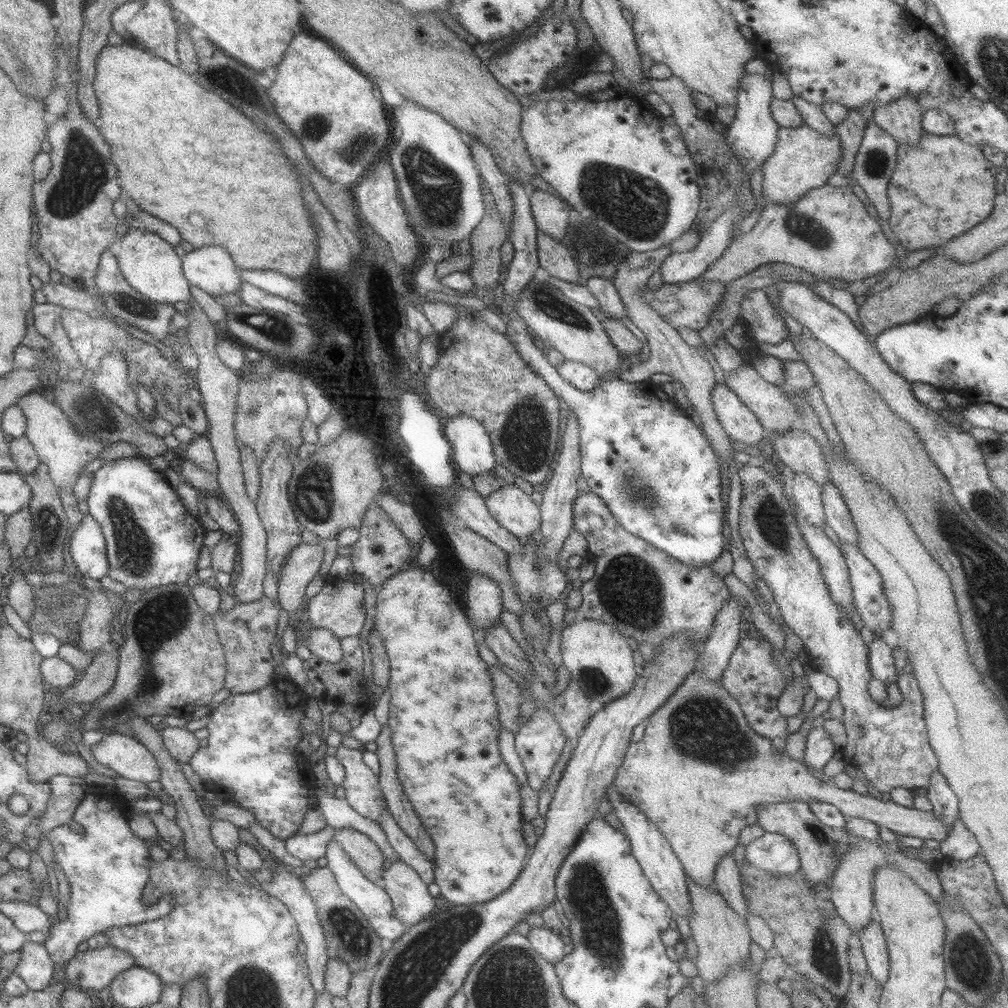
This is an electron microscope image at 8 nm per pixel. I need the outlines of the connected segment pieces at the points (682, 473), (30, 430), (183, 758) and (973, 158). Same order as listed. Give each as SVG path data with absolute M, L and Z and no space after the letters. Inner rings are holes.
M509 178L510 193L514 201L514 212L509 224L507 240L513 244L515 255L508 266L504 282L504 297L509 314L506 335L513 340L515 347L523 359L540 373L548 386L557 394L559 399L570 407L572 414L578 417L580 425L581 474L587 479L589 490L596 493L611 509L614 518L630 533L652 544L658 550L667 552L674 559L678 559L686 566L699 567L711 565L724 550L726 539L722 535L724 518L724 502L722 501L722 476L718 455L709 443L703 429L695 423L695 417L688 411L681 409L672 401L660 385L650 380L642 382L628 382L620 376L600 382L591 391L581 391L566 382L547 361L544 351L528 335L530 329L527 324L513 310L515 300L520 296L521 288L534 278L540 267L540 256L537 253L537 227L531 210L530 187L524 186L518 179Z
M30 391L21 396L16 405L20 407L22 414L28 421L24 435L33 444L41 462L49 468L54 484L57 488L72 491L77 478L82 473L86 473L84 466L96 459L98 453L102 451L108 441L98 440L93 436L82 436L79 432L76 432L72 423L68 421L68 417L64 415L55 401L46 399L38 392Z
M163 727L161 737L169 754L180 764L189 763L200 750L199 739L185 727Z
M923 132L916 146L899 144L896 170L888 185L890 222L886 230L898 238L908 251L924 248L940 249L953 238L968 232L992 214L995 206L997 168L987 160L978 146L964 144L958 136L936 136Z

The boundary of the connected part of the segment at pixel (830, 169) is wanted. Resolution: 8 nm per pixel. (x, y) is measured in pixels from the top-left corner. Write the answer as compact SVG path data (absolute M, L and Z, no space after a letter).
M804 126L798 128L780 127L777 144L772 156L762 165L763 195L768 198L768 204L792 204L800 200L808 190L820 188L824 183L838 173L840 167L840 138L838 134L822 136L814 129Z

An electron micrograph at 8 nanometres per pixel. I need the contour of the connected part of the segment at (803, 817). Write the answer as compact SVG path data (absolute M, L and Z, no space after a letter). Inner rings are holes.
M793 800L762 805L757 810L756 823L765 832L773 832L787 836L797 848L801 860L801 868L805 872L809 880L808 882L813 885L822 884L822 886L828 888L830 875L834 874L838 868L843 854L849 849L849 843L840 844L838 842L838 831L824 824L810 810L807 802ZM834 850L836 850L836 853L834 853ZM836 858L838 861L836 861Z

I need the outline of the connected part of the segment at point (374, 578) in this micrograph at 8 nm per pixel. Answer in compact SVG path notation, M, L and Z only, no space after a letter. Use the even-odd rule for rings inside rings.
M372 503L365 512L365 519L359 528L359 539L353 544L352 555L350 555L355 571L362 576L365 582L370 582L377 588L392 575L400 572L403 564L411 562L410 558L412 558L412 548L414 547L414 544L409 542L386 512L378 506L378 503Z

